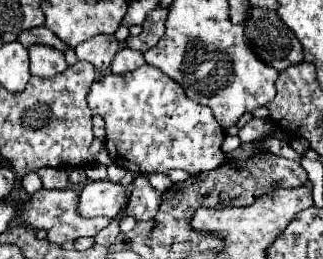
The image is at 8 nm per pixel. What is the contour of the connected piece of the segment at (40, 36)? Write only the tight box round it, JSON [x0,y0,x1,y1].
[19,27,69,53]

